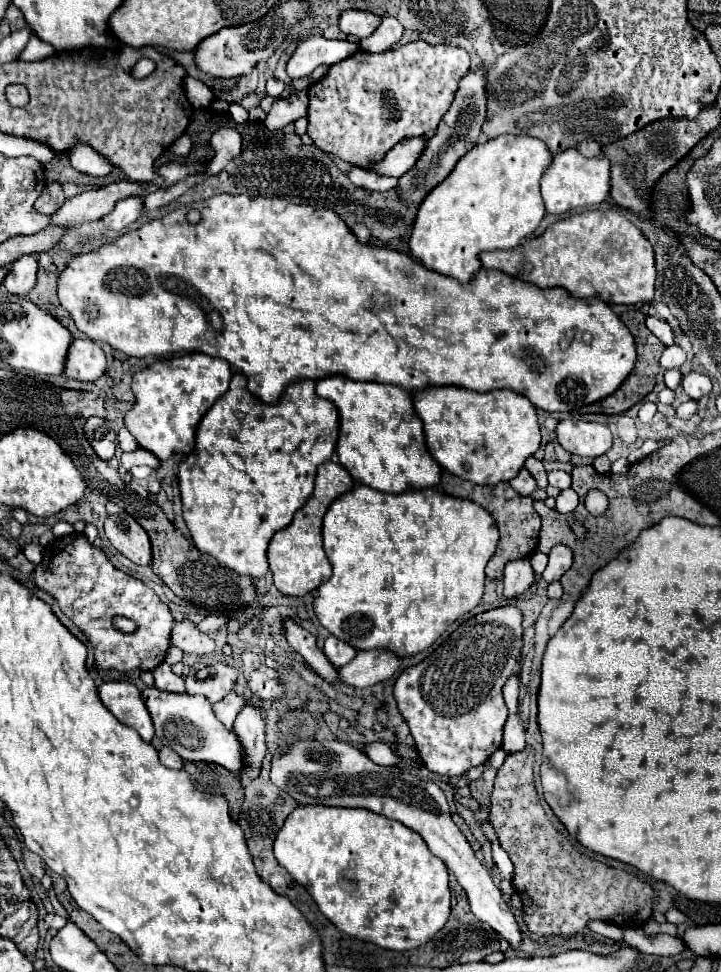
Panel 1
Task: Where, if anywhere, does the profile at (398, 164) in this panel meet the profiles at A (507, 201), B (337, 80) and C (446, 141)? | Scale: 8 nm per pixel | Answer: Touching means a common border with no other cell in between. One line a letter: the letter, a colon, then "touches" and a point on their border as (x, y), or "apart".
A: apart
B: touches (393, 146)
C: touches (417, 160)

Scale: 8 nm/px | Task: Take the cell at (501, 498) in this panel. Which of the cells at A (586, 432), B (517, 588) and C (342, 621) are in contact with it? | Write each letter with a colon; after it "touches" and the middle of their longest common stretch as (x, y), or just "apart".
A: apart
B: touches (509, 562)
C: touches (489, 515)

